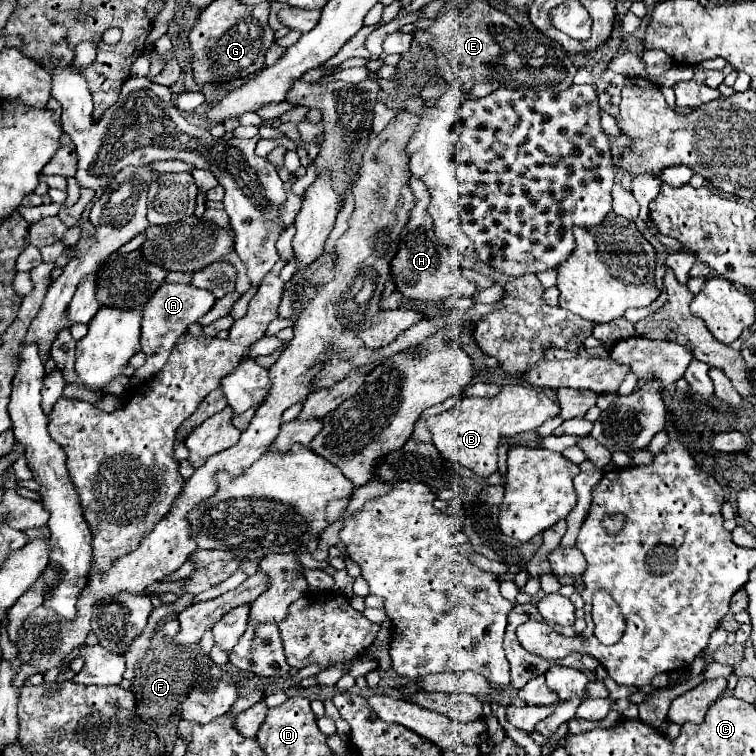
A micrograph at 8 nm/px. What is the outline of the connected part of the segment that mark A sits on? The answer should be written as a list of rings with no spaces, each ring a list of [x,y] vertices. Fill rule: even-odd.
[[[166,283],[166,285],[162,285],[144,307],[140,345],[142,345],[142,351],[146,353],[148,369],[142,369],[142,367],[136,369],[134,377],[138,377],[140,381],[148,381],[150,377],[154,377],[162,369],[162,365],[166,363],[176,341],[188,331],[188,325],[196,323],[202,315],[206,315],[212,309],[214,301],[216,299],[210,291],[196,289],[192,285],[186,285],[186,283],[176,283],[176,285]]]

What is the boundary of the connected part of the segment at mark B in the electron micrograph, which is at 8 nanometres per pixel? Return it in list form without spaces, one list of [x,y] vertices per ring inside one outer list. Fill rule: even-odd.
[[[506,385],[494,397],[464,397],[452,409],[428,417],[426,425],[432,433],[432,443],[450,461],[472,469],[476,475],[490,477],[498,469],[498,441],[504,435],[516,435],[540,427],[546,419],[560,413],[558,403],[544,391],[526,385]]]

